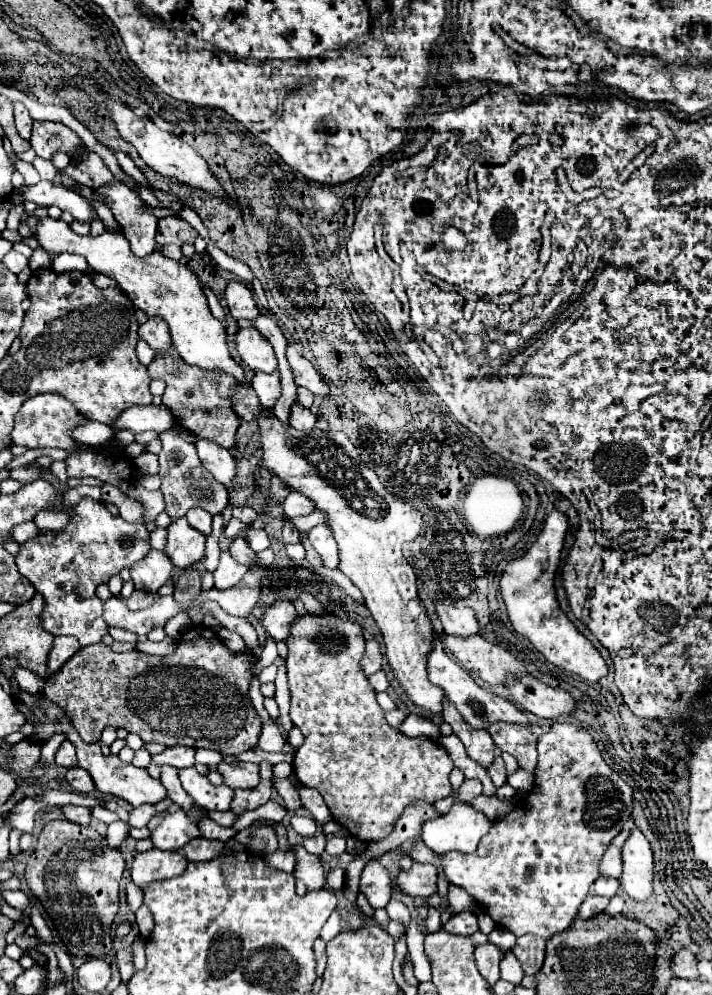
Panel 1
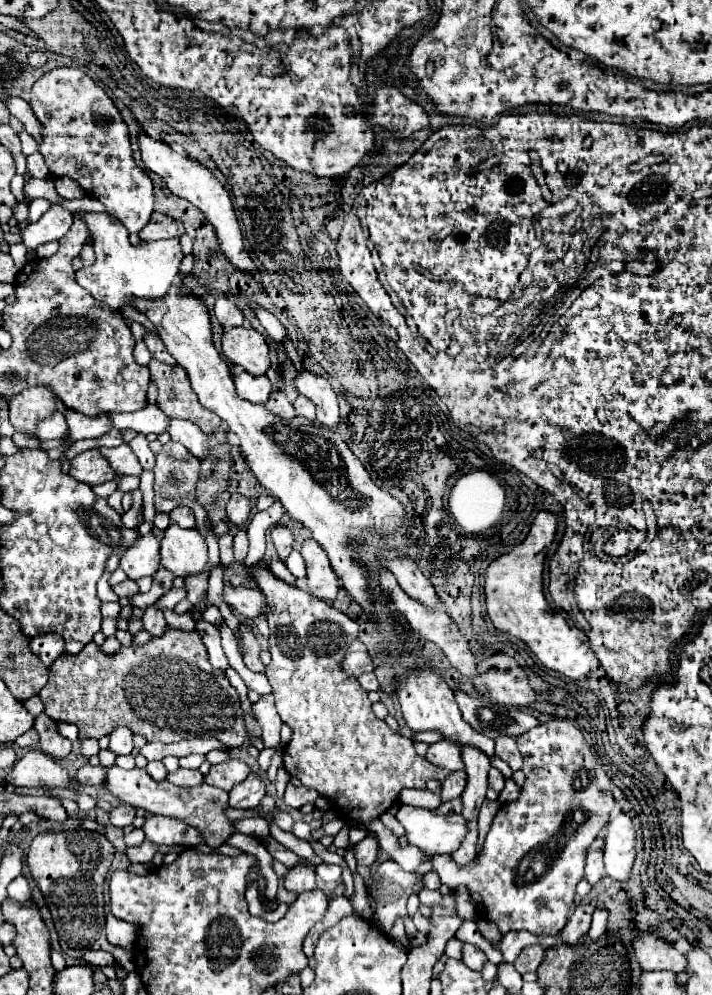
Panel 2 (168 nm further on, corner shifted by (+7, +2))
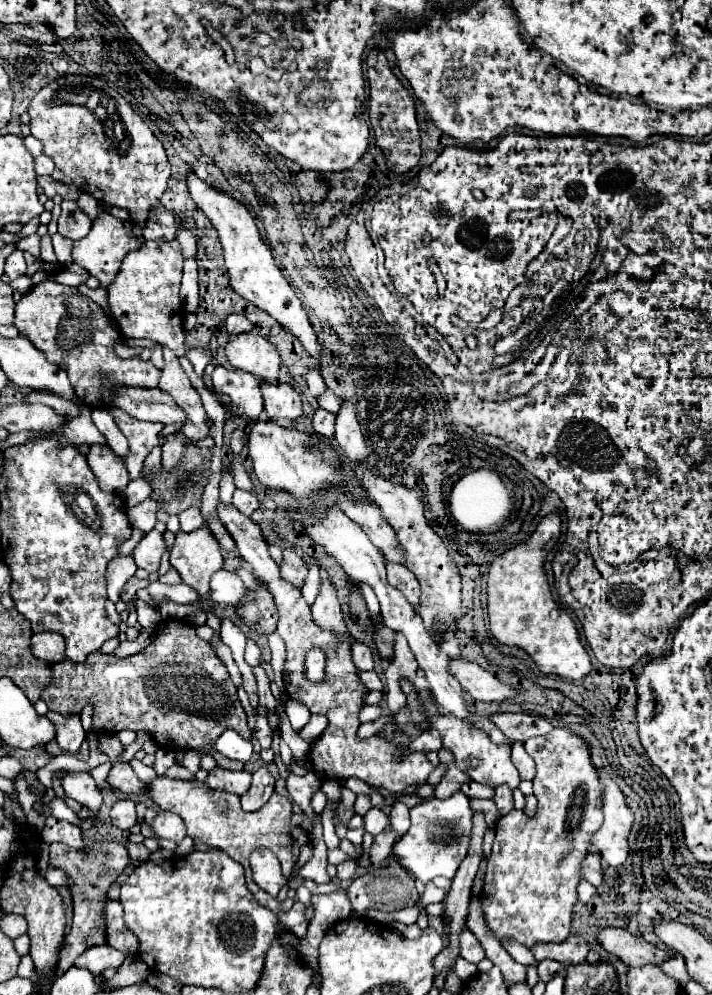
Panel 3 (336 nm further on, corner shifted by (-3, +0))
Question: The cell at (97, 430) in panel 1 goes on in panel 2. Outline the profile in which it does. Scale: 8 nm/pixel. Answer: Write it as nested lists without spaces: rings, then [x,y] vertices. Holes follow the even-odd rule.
[[[54,413],[50,415],[46,421],[42,421],[42,425],[38,425],[38,437],[40,439],[58,439],[66,433],[68,425],[62,413]]]

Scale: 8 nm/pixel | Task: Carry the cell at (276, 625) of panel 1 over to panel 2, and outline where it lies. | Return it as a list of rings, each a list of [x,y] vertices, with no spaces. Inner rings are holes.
[[[224,587],[224,599],[246,619],[256,619],[260,615],[268,617],[270,607],[266,603],[266,597],[260,589],[246,589],[246,587]]]

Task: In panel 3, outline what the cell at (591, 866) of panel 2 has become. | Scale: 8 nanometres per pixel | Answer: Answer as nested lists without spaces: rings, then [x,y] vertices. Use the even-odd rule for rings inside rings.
[[[598,853],[584,857],[580,879],[592,883],[594,887],[598,887],[602,883],[602,865],[600,865],[600,855]]]

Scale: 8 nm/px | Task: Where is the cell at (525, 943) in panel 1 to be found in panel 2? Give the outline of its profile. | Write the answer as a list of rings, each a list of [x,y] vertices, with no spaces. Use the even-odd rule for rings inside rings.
[[[528,945],[526,949],[522,949],[522,953],[518,955],[518,959],[514,961],[514,967],[518,973],[528,973],[528,971],[536,971],[538,965],[544,959],[544,951],[542,945]]]

